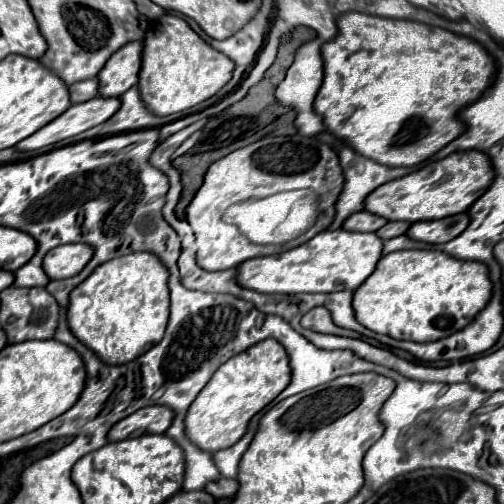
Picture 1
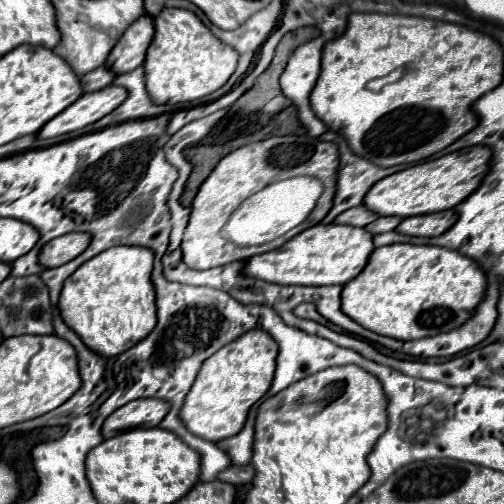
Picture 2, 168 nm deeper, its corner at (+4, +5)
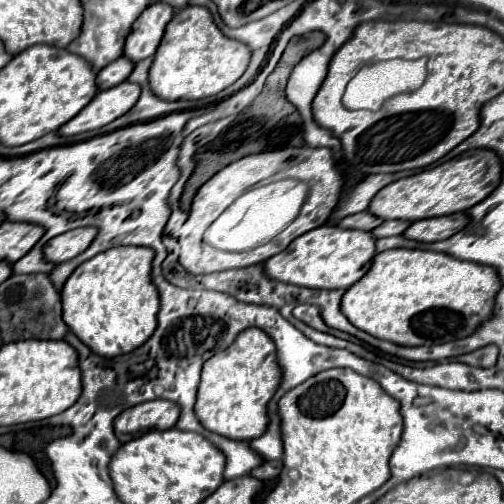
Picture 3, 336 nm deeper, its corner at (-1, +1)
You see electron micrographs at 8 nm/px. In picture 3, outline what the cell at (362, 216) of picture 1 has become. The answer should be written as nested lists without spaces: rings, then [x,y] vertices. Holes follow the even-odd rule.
[[[359,212],[359,214],[351,214],[351,216],[343,218],[343,220],[339,222],[339,226],[341,226],[341,228],[357,228],[357,230],[373,230],[373,228],[377,228],[381,222],[383,222],[383,220],[377,218],[377,216],[373,216],[371,212]]]

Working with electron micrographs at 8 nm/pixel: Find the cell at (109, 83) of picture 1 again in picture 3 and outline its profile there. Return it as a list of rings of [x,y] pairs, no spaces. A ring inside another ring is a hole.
[[[167,2],[149,4],[131,26],[131,32],[125,40],[125,56],[131,62],[139,62],[143,58],[153,56],[173,14],[175,10]]]

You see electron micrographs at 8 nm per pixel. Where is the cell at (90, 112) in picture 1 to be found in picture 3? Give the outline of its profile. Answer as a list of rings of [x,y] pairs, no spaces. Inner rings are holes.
[[[129,80],[117,84],[115,88],[97,92],[93,102],[89,102],[89,106],[85,106],[85,110],[81,110],[81,114],[77,114],[73,122],[67,122],[65,126],[61,126],[59,134],[73,136],[73,134],[81,134],[87,130],[97,130],[113,122],[115,118],[123,116],[125,112],[133,108],[133,104],[139,98],[139,92],[141,88]]]

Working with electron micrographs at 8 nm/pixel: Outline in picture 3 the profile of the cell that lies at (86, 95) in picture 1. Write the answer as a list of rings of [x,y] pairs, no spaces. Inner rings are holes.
[[[125,56],[117,58],[115,62],[111,62],[109,66],[105,66],[105,68],[97,74],[97,88],[99,88],[99,90],[107,90],[107,88],[113,88],[113,86],[121,84],[123,80],[129,78],[133,66],[135,66],[135,64],[129,62]]]

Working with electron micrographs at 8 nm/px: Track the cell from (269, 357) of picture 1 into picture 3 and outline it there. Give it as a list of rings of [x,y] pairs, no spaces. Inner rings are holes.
[[[245,328],[237,340],[211,356],[201,370],[195,414],[201,424],[233,440],[259,438],[269,424],[267,404],[281,382],[281,368],[273,340],[261,328]]]

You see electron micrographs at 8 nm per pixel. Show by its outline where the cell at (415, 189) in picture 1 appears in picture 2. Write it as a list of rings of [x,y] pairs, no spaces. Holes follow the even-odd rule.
[[[472,146],[462,152],[452,152],[440,158],[428,159],[411,165],[406,170],[390,174],[376,182],[364,198],[364,206],[380,216],[418,216],[450,210],[470,196],[488,172],[492,150],[488,146]]]

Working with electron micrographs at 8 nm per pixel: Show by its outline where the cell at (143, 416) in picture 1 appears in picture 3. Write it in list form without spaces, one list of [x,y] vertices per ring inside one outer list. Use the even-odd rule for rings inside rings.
[[[151,400],[121,412],[115,420],[115,434],[121,440],[123,436],[139,436],[149,430],[167,430],[177,424],[179,416],[181,412],[175,402]]]

